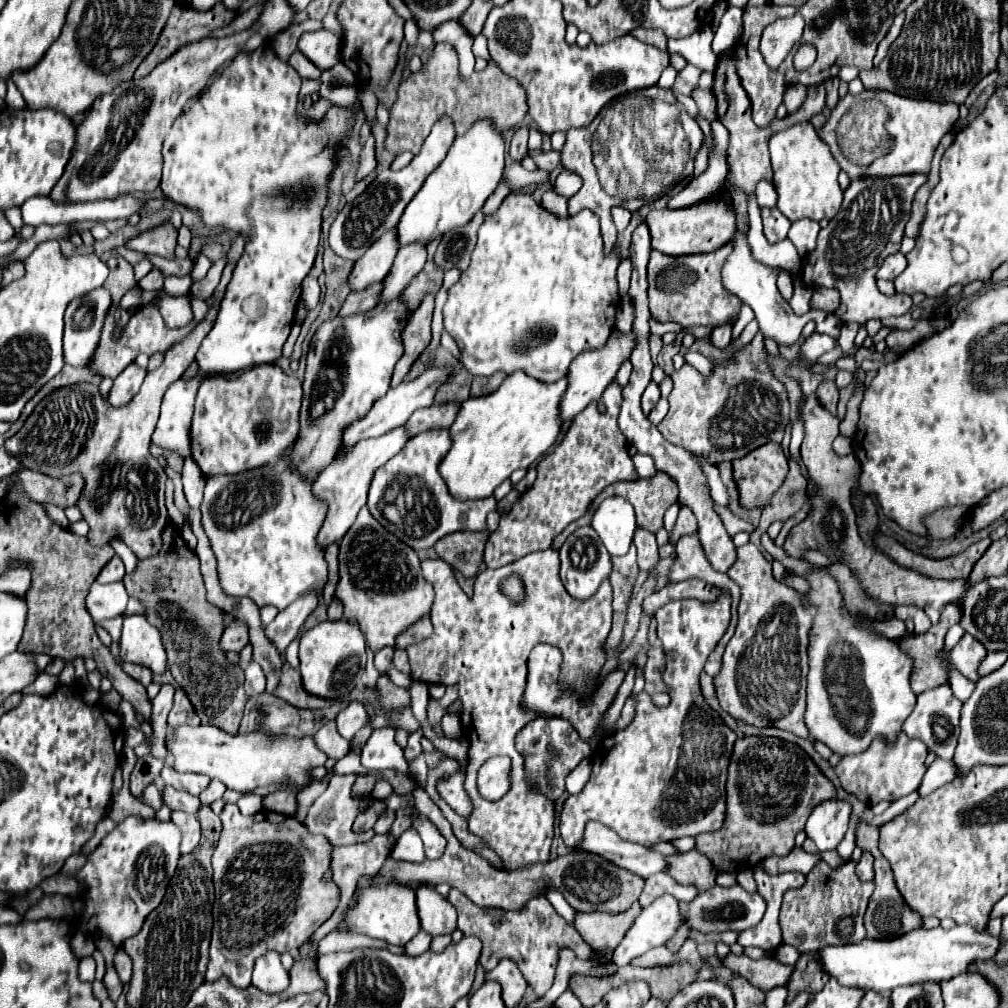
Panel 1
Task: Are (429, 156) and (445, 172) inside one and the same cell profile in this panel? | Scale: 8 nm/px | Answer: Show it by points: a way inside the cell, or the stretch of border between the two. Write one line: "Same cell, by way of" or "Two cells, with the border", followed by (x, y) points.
Two cells, with the border (396, 227), (405, 208), (411, 203), (415, 194), (419, 192), (427, 176), (434, 172), (435, 168), (445, 159), (456, 136)

